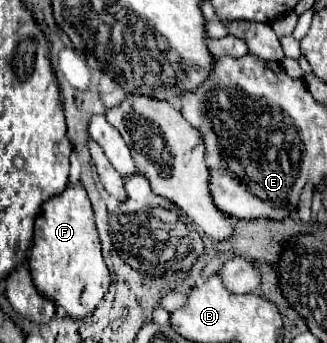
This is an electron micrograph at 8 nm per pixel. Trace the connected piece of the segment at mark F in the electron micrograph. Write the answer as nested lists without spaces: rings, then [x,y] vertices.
[[[81,182],[67,184],[61,194],[55,194],[41,206],[35,218],[35,236],[29,250],[29,266],[37,290],[43,296],[53,298],[55,306],[65,308],[65,312],[73,318],[89,316],[103,300],[111,280],[101,256],[101,242],[91,202]]]

